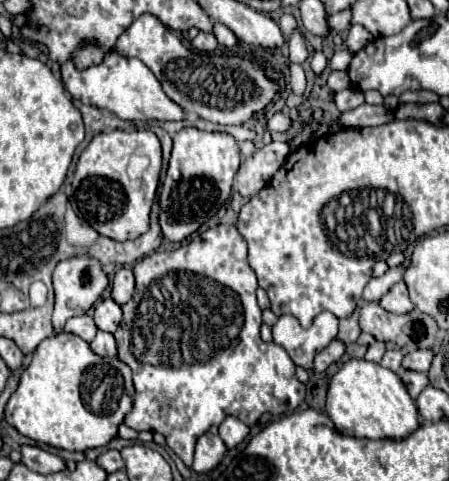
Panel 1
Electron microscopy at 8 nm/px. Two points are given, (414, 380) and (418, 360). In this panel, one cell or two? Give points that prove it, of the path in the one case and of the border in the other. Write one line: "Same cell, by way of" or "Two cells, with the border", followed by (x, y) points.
Two cells, with the border (402, 369), (411, 369), (414, 371), (421, 371), (427, 373)

